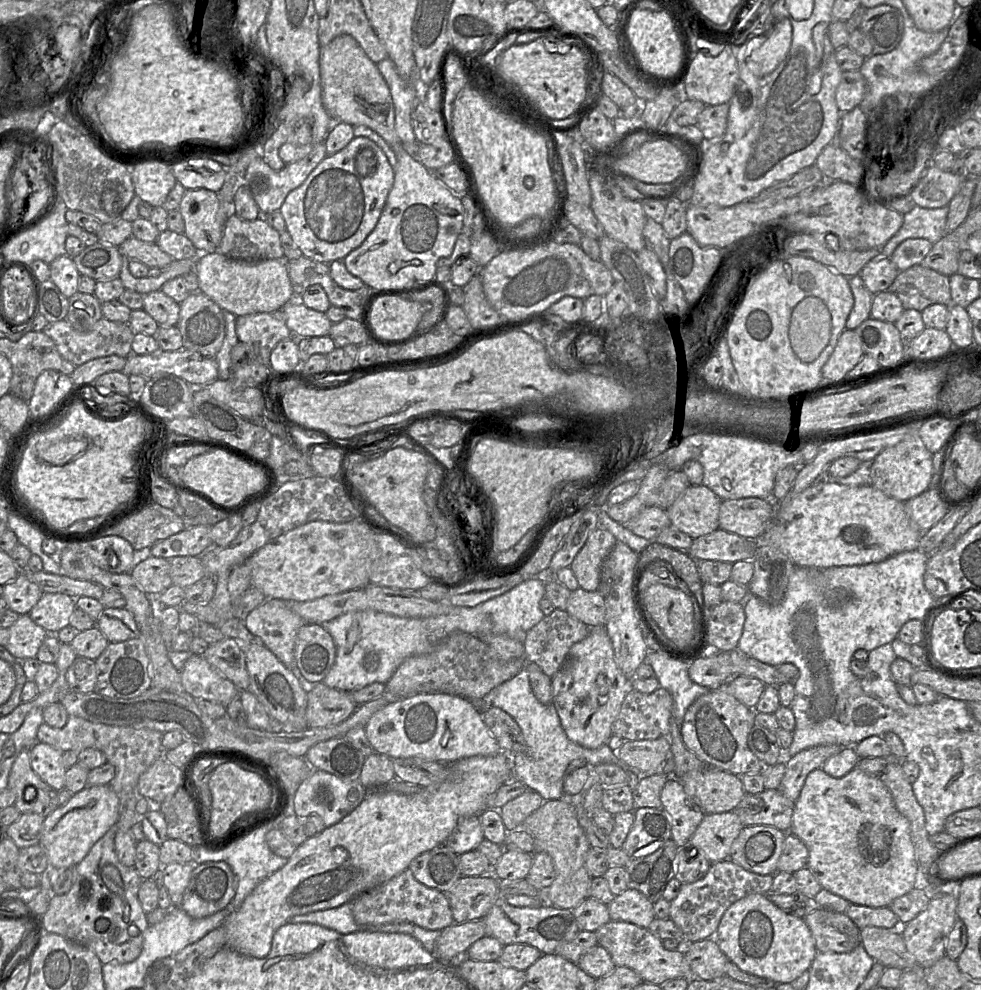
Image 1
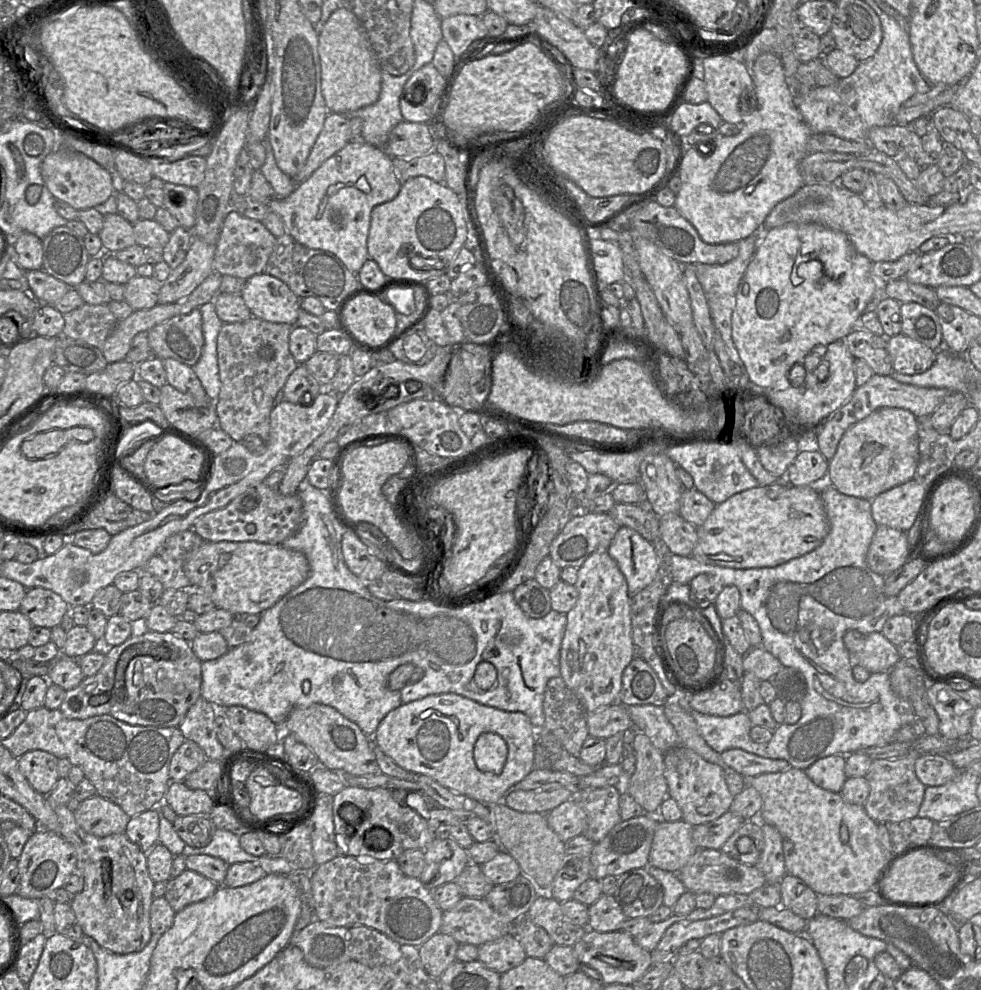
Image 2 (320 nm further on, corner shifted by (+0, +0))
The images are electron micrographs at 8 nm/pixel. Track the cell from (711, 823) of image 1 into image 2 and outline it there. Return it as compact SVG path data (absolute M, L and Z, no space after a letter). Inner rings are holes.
M659 819L648 857L649 865L678 873L698 850L692 832L693 826L682 819L674 822Z

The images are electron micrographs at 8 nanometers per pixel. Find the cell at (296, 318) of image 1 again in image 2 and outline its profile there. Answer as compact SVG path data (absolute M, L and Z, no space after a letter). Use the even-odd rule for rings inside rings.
M265 272L247 279L240 294L252 317L272 323L295 326L302 310L301 299L284 282Z

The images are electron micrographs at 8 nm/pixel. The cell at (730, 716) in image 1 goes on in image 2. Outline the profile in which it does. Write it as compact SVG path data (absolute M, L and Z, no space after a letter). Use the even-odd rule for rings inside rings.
M738 748L728 749L720 755L728 767L744 778L753 778L763 773L781 772L791 767L786 760L763 758Z

